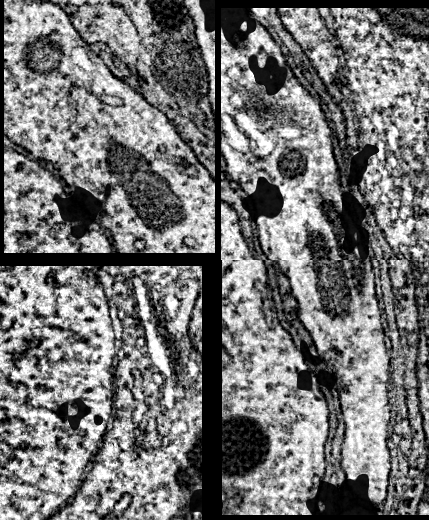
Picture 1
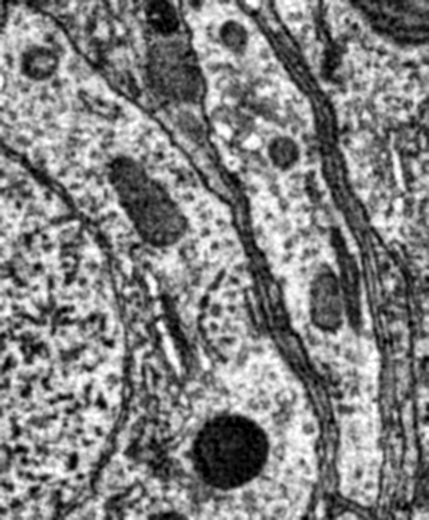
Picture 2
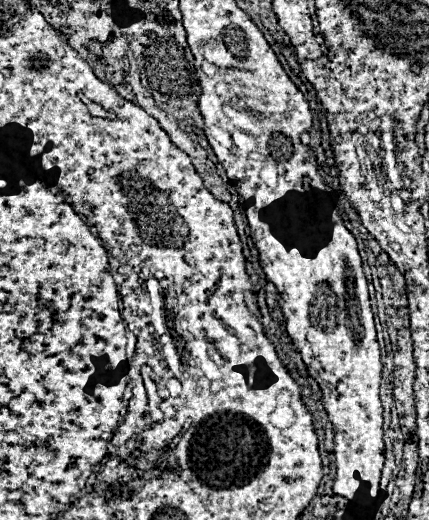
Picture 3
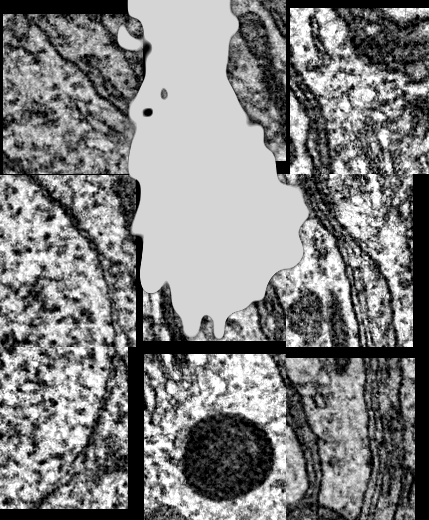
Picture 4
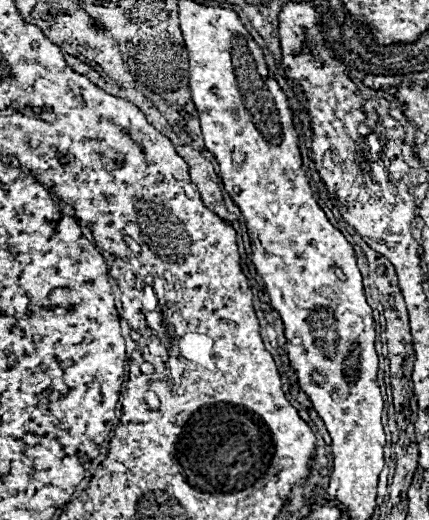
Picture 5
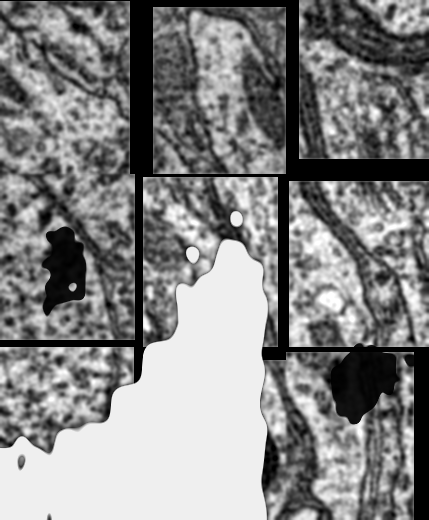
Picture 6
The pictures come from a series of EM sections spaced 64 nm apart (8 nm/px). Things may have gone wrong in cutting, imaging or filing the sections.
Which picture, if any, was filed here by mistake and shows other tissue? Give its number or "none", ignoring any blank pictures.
none

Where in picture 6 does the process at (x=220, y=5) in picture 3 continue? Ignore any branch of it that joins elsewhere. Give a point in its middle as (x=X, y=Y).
(x=252, y=132)

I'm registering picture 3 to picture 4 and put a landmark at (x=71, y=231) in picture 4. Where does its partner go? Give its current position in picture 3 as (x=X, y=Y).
(x=79, y=230)

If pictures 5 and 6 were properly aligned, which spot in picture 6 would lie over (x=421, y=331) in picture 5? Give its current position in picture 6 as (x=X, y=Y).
(x=424, y=338)

